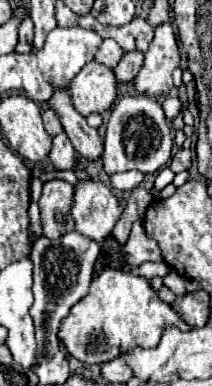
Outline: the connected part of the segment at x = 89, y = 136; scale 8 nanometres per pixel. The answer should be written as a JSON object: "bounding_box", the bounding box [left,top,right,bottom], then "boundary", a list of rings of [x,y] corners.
{"bounding_box":[48,91,104,161],"boundary":[[[56,91],[54,93],[54,99],[50,99],[48,105],[54,111],[58,111],[60,119],[62,119],[62,125],[64,125],[64,131],[70,137],[76,153],[82,155],[84,159],[90,159],[90,161],[100,159],[102,157],[102,151],[104,151],[104,141],[102,141],[98,129],[92,129],[86,123],[86,117],[82,117],[74,109],[72,99],[68,97],[68,93]]]}

